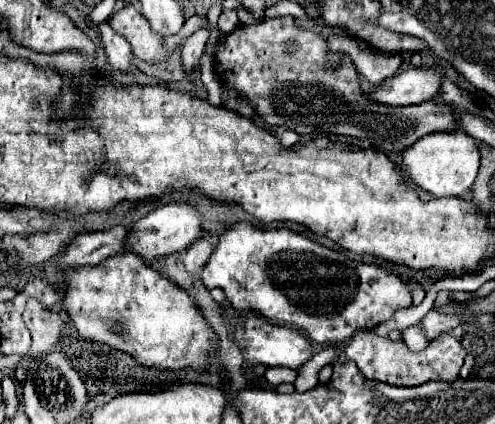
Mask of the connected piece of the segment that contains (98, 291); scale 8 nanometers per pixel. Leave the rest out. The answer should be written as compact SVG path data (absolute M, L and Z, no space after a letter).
M120 253L106 257L96 267L70 267L64 271L64 309L68 313L70 325L88 341L106 343L114 349L130 353L138 363L158 369L184 369L192 367L194 371L204 371L208 365L208 355L218 349L218 339L204 319L200 307L192 297L180 289L170 279L156 273L148 267L142 257L136 253Z

